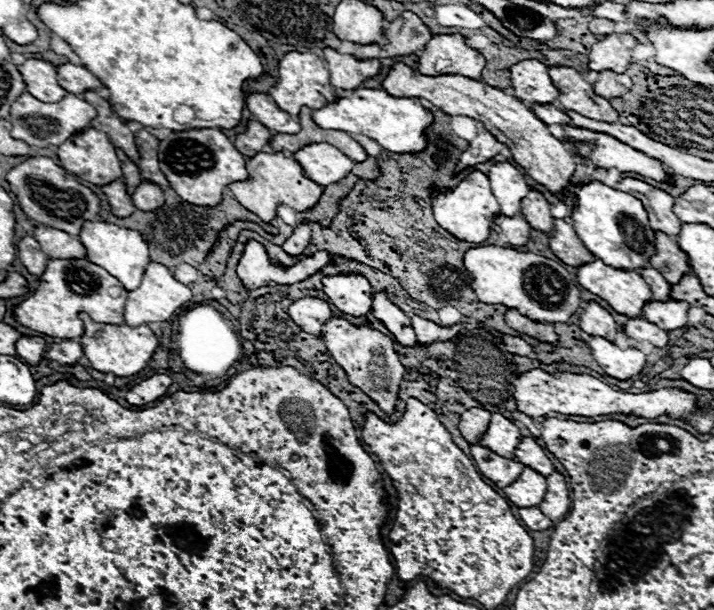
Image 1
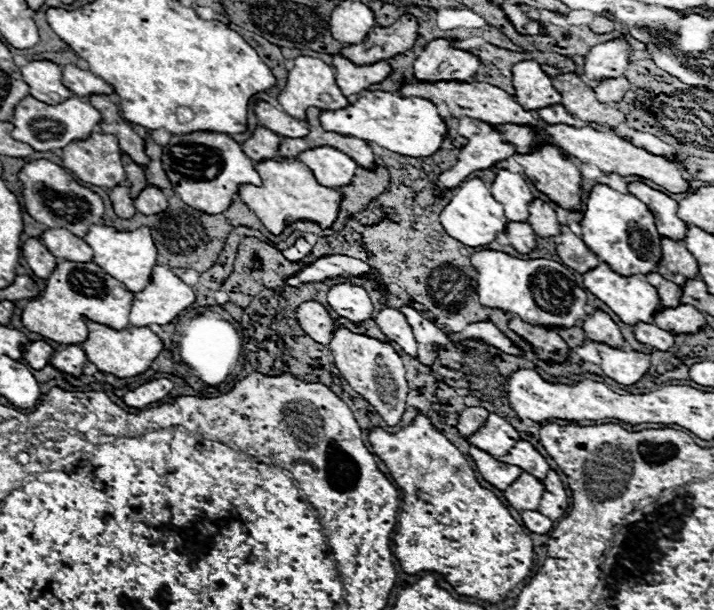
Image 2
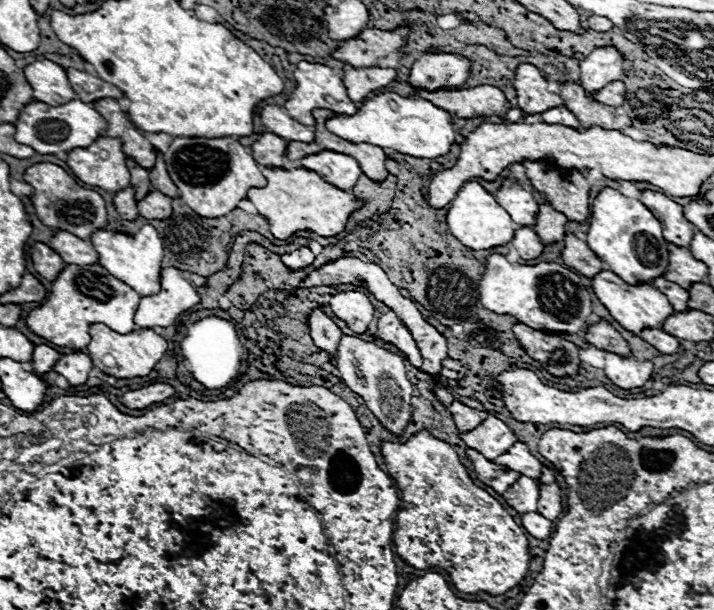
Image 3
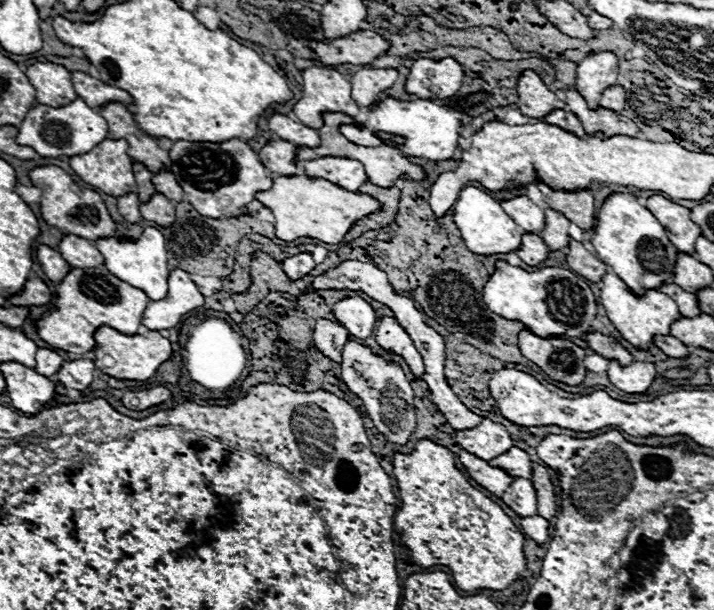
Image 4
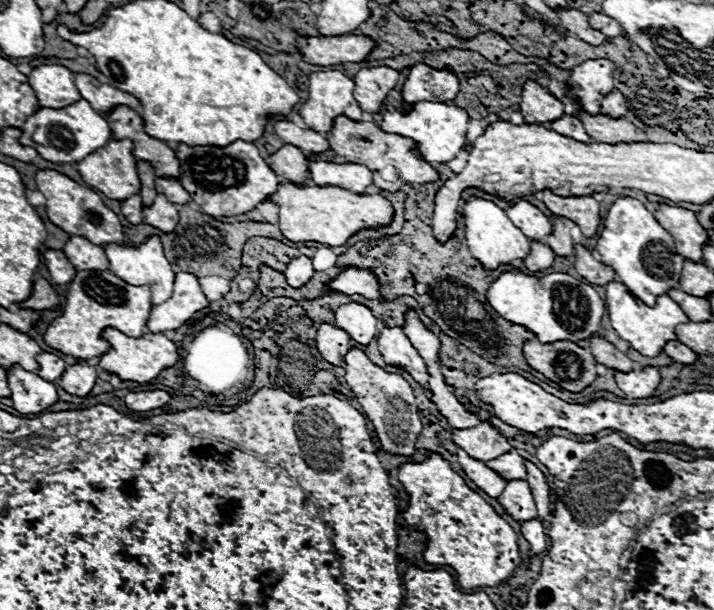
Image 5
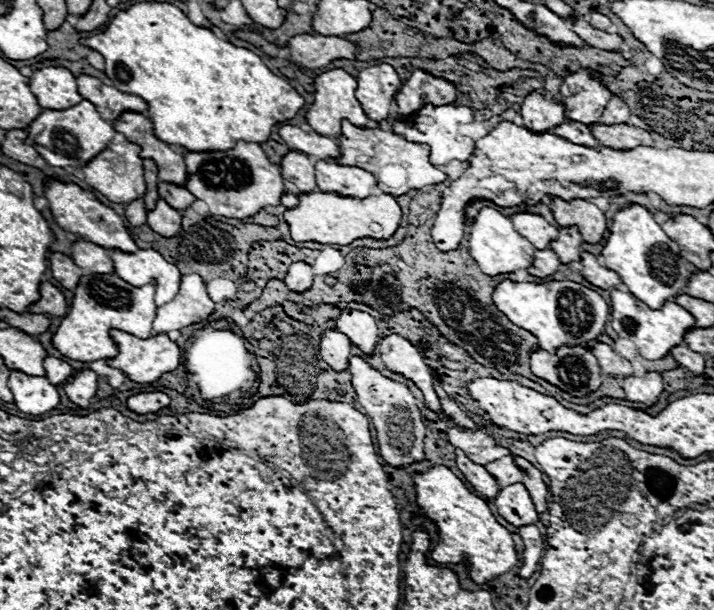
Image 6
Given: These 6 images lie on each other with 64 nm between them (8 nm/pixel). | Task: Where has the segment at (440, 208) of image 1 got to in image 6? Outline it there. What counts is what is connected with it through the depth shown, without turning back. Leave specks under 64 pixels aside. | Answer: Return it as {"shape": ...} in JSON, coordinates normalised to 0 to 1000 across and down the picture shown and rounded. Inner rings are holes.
{"shape":[[[675,338],[669,351],[664,354],[658,367],[655,407],[658,407],[661,423],[669,430],[672,443],[683,452],[695,452],[703,446],[720,446],[725,439],[739,439],[748,423],[748,403],[720,377],[717,361],[709,357],[700,344],[686,341],[686,338]]]}

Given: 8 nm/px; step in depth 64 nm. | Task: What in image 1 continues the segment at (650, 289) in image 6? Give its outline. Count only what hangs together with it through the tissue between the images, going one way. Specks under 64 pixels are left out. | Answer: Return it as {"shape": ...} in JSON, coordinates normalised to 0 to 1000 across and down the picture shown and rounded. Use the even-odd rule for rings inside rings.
{"shape":[[[829,295],[824,302],[804,305],[801,364],[821,407],[857,439],[894,443],[902,439],[908,423],[916,416],[916,377],[910,374],[899,331],[843,298]]]}

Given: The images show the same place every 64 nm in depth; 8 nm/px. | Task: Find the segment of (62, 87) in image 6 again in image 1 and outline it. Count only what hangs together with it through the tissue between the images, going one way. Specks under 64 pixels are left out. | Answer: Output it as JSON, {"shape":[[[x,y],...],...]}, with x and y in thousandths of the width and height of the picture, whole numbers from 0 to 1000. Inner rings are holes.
{"shape":[[[42,95],[25,108],[31,128],[36,131],[36,148],[59,167],[81,167],[92,148],[78,131],[78,108],[62,98]]]}

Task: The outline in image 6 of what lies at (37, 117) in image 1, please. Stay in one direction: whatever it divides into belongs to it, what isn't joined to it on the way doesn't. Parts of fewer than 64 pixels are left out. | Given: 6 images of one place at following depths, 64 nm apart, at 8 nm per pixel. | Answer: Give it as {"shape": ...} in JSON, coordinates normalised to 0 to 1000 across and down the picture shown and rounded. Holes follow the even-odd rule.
{"shape":[[[115,164],[112,170],[98,174],[92,180],[59,180],[56,190],[48,193],[42,207],[36,207],[36,216],[39,216],[36,236],[48,239],[70,272],[84,275],[92,272],[115,275],[118,269],[123,269],[123,262],[129,262],[137,249],[143,249],[162,220],[157,203],[148,200],[137,187],[132,170],[126,170],[123,164]]]}

